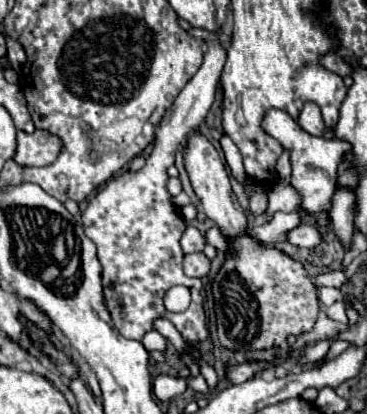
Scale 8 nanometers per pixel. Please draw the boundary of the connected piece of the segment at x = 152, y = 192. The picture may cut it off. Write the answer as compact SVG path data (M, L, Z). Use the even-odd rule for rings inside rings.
M207 41L203 63L155 129L155 147L145 167L137 173L125 171L123 175L107 181L83 211L83 231L97 245L99 261L103 265L105 305L115 327L127 339L141 339L157 317L167 317L187 343L199 343L207 339L201 297L203 283L201 279L191 279L183 273L183 251L179 239L185 231L185 223L165 187L169 179L165 171L169 165L173 165L175 151L179 149L183 137L197 131L211 109L225 61L227 51L221 47L221 43ZM173 285L185 285L191 291L191 305L181 313L171 313L163 305L163 297Z

